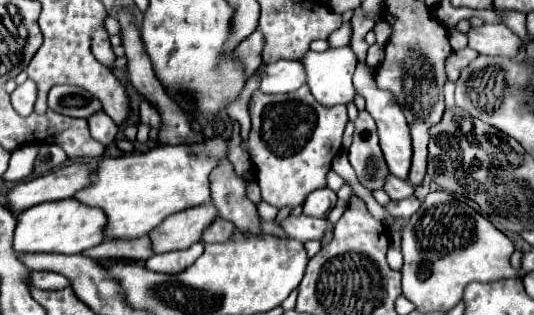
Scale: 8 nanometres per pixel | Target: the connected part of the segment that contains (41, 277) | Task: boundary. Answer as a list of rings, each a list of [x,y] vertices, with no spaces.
[[[32,272],[32,284],[36,288],[42,288],[42,290],[62,290],[68,284],[68,278],[64,278],[62,274],[56,274],[56,272]]]

